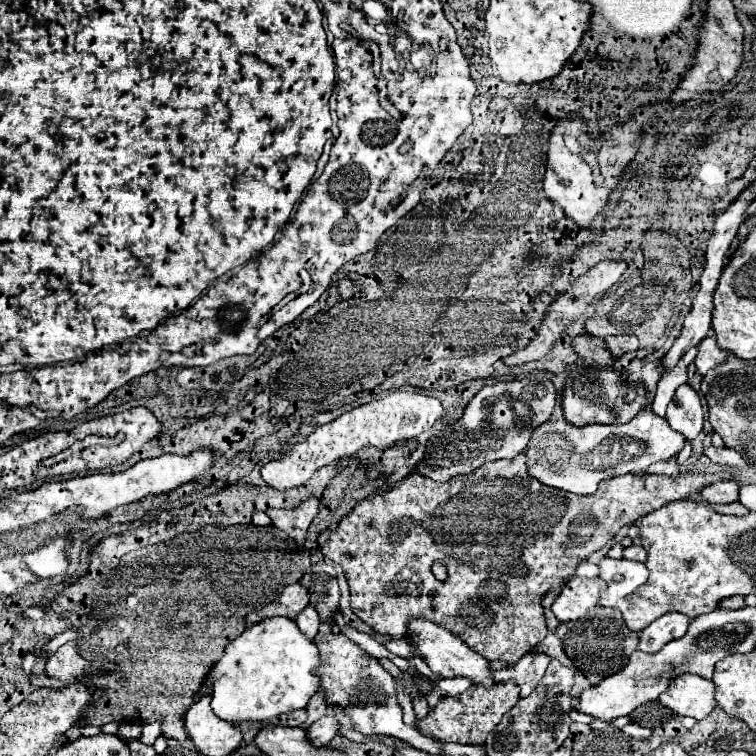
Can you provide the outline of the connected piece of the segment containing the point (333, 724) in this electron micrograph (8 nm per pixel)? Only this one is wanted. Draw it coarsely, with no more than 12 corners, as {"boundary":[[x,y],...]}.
{"boundary":[[321,717],[307,729],[315,747],[337,735],[337,719]]}

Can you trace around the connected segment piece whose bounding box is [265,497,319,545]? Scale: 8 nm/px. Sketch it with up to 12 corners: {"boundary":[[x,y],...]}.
{"boundary":[[309,497],[295,509],[267,509],[275,527],[299,545],[319,511]]}

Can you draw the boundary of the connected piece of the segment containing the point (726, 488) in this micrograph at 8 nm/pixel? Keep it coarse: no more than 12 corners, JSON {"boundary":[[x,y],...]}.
{"boundary":[[717,481],[701,491],[707,503],[735,503],[739,483]]}

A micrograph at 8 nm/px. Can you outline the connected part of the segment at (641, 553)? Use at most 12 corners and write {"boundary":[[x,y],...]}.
{"boundary":[[641,545],[623,549],[623,557],[645,561],[647,553]]}

